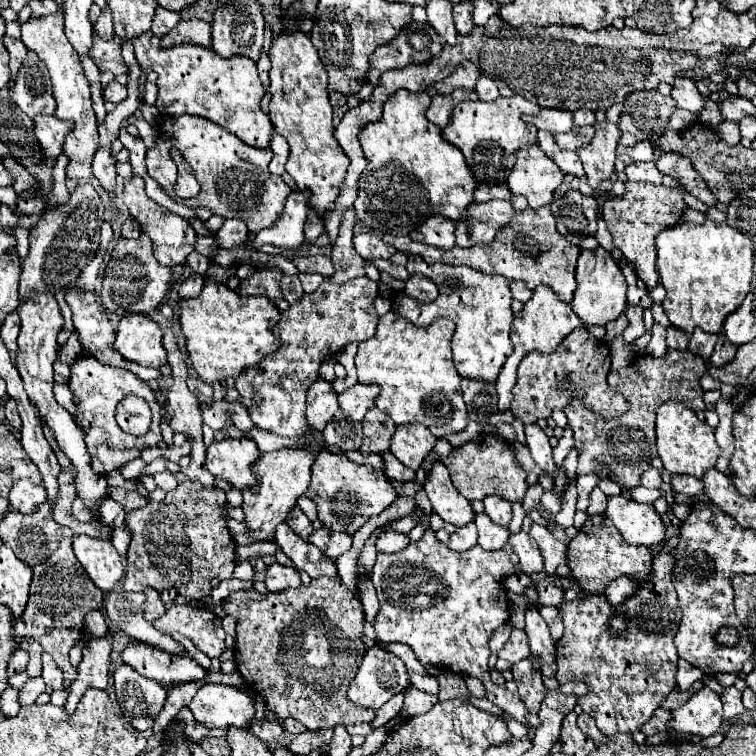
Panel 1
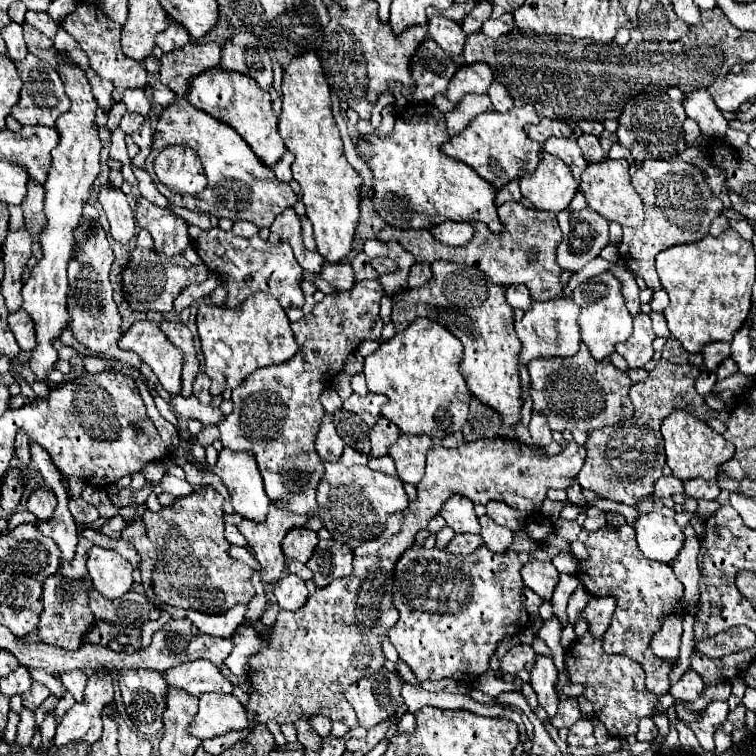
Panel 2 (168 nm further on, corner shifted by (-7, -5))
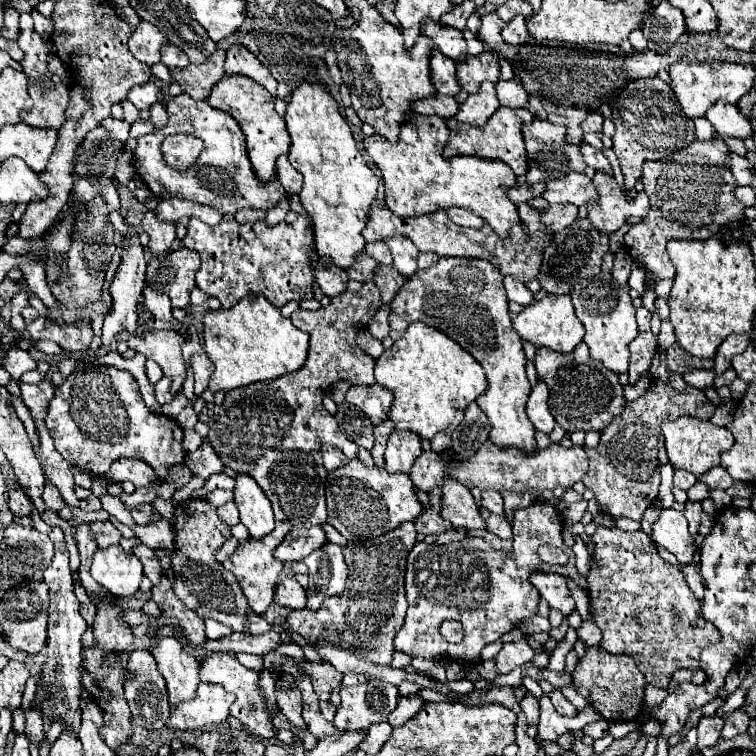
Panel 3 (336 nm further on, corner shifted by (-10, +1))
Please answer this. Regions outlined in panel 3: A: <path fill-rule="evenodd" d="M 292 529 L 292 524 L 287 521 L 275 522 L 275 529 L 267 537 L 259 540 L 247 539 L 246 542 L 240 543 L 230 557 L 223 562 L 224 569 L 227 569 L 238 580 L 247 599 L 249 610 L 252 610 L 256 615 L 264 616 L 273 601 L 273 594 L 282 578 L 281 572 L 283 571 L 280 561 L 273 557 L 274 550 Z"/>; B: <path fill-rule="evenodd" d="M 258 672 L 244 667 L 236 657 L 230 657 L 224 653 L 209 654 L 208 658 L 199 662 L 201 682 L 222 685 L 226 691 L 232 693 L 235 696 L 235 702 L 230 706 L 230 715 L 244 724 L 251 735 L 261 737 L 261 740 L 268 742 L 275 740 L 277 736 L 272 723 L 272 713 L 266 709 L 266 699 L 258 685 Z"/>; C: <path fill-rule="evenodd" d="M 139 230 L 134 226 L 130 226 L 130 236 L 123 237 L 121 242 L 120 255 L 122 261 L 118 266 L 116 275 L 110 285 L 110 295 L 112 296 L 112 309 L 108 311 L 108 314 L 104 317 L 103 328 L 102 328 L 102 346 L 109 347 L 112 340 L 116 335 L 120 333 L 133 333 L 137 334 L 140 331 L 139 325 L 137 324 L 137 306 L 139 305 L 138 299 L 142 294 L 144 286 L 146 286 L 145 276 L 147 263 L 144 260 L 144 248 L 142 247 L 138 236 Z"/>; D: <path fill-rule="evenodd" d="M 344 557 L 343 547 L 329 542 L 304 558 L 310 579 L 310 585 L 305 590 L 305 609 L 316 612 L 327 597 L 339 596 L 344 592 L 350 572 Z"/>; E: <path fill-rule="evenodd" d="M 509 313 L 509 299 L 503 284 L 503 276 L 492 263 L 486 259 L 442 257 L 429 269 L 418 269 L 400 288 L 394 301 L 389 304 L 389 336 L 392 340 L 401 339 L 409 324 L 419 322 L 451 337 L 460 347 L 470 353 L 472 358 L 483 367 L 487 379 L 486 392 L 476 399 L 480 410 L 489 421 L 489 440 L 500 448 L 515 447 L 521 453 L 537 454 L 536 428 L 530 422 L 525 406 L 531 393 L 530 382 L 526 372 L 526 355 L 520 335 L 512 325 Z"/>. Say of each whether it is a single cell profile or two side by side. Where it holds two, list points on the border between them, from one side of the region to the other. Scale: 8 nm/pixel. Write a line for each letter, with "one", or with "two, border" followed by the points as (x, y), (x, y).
A: one
B: one
C: one
D: one
E: one

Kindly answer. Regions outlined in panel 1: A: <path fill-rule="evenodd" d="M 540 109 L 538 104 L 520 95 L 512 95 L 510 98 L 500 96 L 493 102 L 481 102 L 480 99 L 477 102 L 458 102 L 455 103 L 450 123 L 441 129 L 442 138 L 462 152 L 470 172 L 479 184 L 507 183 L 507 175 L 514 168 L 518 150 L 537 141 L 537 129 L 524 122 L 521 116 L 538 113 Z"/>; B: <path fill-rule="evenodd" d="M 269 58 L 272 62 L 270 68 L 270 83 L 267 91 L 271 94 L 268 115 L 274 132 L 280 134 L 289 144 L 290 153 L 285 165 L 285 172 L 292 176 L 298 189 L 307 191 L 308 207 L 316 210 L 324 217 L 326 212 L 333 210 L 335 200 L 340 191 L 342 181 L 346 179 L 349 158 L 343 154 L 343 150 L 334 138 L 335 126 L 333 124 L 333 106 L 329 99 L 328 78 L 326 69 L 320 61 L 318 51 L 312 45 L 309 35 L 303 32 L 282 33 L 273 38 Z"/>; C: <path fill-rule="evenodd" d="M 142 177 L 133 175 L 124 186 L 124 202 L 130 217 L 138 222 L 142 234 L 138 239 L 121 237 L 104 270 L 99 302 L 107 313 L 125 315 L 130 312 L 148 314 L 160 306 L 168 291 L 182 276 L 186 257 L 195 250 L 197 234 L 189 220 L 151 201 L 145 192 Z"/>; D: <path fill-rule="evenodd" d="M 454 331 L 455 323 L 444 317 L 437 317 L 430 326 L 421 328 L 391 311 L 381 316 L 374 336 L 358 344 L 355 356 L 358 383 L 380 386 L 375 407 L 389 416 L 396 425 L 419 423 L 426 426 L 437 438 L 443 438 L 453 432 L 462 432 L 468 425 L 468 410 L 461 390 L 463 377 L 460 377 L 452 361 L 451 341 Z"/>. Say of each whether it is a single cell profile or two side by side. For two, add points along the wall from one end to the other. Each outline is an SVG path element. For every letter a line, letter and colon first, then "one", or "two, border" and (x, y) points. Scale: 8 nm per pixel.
A: one
B: one
C: two, border (142, 233), (149, 237), (152, 253), (161, 263), (182, 265)
D: one

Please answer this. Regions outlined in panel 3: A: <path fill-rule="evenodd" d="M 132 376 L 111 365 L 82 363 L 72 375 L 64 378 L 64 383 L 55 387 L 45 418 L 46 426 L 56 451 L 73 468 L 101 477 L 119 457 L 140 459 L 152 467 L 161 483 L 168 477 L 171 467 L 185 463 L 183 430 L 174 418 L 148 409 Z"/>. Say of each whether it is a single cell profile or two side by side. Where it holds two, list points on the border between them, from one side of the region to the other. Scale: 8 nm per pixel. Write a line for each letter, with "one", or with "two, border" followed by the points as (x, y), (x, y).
A: one

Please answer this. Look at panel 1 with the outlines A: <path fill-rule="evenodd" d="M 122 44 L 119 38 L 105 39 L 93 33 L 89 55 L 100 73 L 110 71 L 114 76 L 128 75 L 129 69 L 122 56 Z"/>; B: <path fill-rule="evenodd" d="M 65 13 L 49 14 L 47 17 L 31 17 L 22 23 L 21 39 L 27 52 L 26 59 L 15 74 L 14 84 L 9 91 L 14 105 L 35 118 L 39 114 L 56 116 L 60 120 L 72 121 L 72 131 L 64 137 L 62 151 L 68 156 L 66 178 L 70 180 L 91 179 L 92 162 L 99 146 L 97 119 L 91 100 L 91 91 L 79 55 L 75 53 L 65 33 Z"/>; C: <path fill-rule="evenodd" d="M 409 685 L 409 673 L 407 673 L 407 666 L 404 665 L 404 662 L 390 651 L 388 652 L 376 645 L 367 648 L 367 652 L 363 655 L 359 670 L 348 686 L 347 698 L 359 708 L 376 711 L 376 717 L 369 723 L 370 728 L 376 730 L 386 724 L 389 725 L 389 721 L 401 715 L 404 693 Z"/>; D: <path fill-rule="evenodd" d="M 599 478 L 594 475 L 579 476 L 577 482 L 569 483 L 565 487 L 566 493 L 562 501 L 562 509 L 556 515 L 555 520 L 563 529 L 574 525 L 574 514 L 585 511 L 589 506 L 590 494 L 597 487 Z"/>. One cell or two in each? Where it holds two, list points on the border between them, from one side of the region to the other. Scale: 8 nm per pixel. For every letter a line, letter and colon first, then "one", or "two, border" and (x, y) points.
A: one
B: two, border (29, 51), (33, 51), (47, 68), (52, 95), (55, 101), (53, 115)
C: two, border (404, 691), (402, 690), (394, 694), (376, 711)
D: two, border (575, 483), (577, 495), (575, 509), (577, 511)

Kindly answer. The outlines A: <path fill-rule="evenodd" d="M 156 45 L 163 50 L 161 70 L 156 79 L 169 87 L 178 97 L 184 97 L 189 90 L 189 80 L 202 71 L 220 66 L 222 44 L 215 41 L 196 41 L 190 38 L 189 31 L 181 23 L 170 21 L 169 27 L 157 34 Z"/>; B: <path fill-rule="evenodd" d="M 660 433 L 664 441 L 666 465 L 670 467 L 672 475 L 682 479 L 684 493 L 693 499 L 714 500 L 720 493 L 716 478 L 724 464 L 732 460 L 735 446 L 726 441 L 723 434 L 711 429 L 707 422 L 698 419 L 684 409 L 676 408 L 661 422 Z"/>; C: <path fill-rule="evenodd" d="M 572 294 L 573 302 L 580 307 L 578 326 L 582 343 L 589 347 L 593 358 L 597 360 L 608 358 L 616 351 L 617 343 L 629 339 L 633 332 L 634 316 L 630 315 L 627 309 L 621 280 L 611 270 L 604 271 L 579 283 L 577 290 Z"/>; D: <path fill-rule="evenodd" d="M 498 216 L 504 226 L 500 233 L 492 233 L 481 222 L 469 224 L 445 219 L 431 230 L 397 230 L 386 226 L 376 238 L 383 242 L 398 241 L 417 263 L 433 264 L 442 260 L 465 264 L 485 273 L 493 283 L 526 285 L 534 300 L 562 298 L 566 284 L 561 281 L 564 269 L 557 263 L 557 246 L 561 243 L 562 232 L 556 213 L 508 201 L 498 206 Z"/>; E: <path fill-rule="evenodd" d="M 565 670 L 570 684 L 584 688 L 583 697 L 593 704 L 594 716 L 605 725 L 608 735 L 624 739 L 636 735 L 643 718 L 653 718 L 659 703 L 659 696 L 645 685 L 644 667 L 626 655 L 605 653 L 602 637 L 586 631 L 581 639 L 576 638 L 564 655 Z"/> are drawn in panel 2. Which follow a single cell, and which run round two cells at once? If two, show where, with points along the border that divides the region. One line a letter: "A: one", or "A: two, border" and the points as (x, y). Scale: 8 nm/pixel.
A: two, border (193, 40), (178, 47), (164, 53)
B: two, border (682, 480), (695, 477), (715, 480)
C: one
D: two, border (473, 224), (472, 236), (463, 246), (451, 246), (438, 242), (429, 233), (430, 230)
E: one

